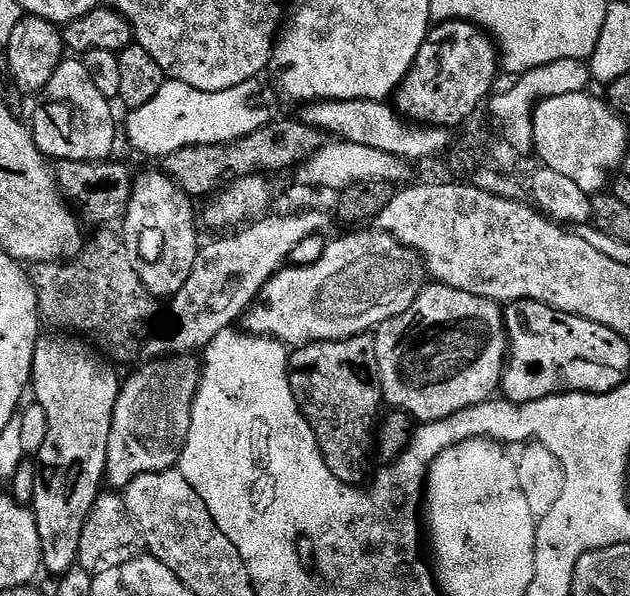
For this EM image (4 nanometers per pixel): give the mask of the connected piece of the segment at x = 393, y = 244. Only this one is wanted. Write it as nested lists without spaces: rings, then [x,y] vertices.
[[[371,231],[372,233],[352,233],[349,237],[340,237],[337,241],[329,240],[324,247],[324,253],[317,262],[312,265],[298,266],[292,265],[280,270],[279,273],[273,274],[260,290],[258,300],[249,308],[244,317],[244,324],[247,332],[262,337],[272,337],[275,340],[283,341],[288,347],[299,347],[302,345],[311,345],[313,341],[344,341],[347,337],[357,337],[359,333],[367,333],[375,330],[382,323],[402,315],[412,306],[414,299],[420,294],[421,289],[426,284],[426,269],[422,264],[421,258],[408,249],[405,245],[400,244],[396,238],[391,237],[388,233]]]

